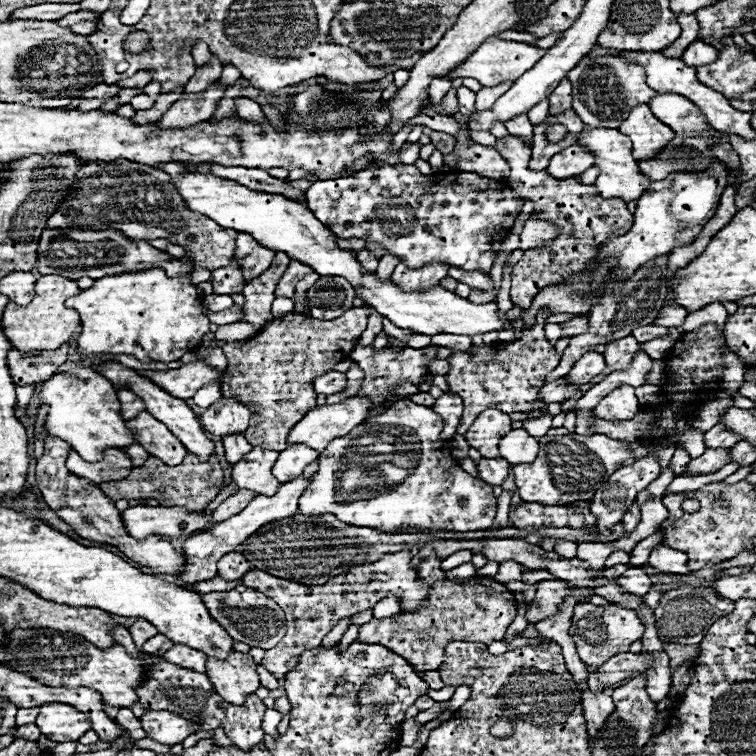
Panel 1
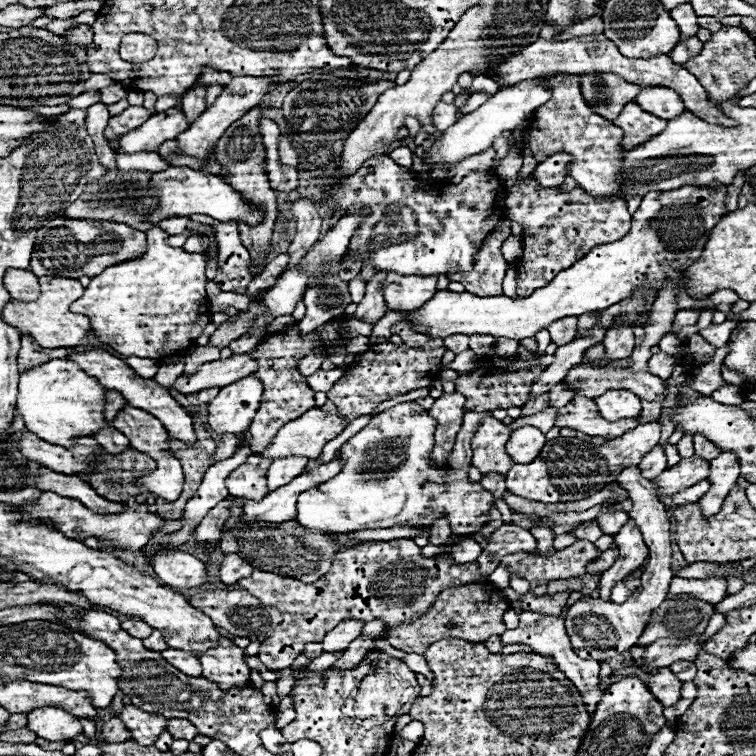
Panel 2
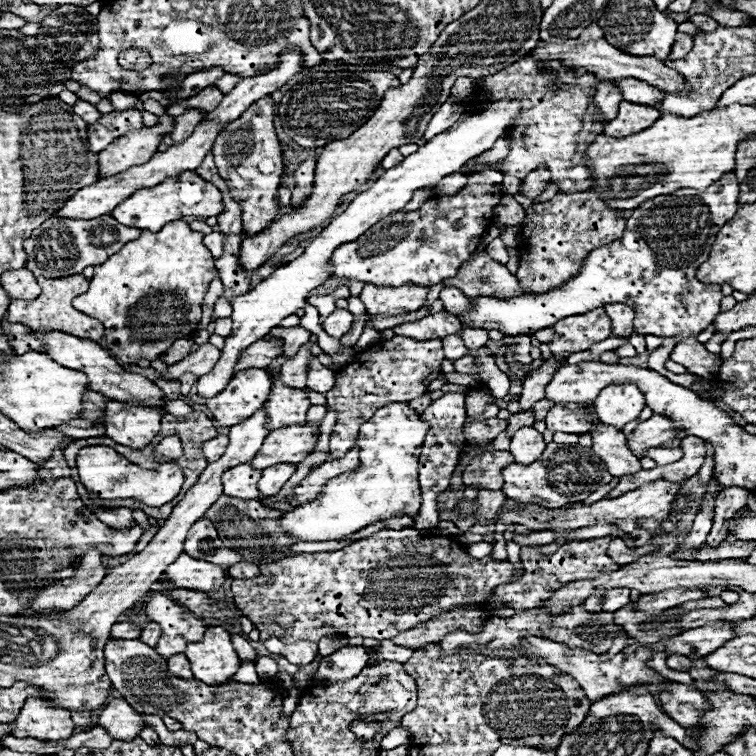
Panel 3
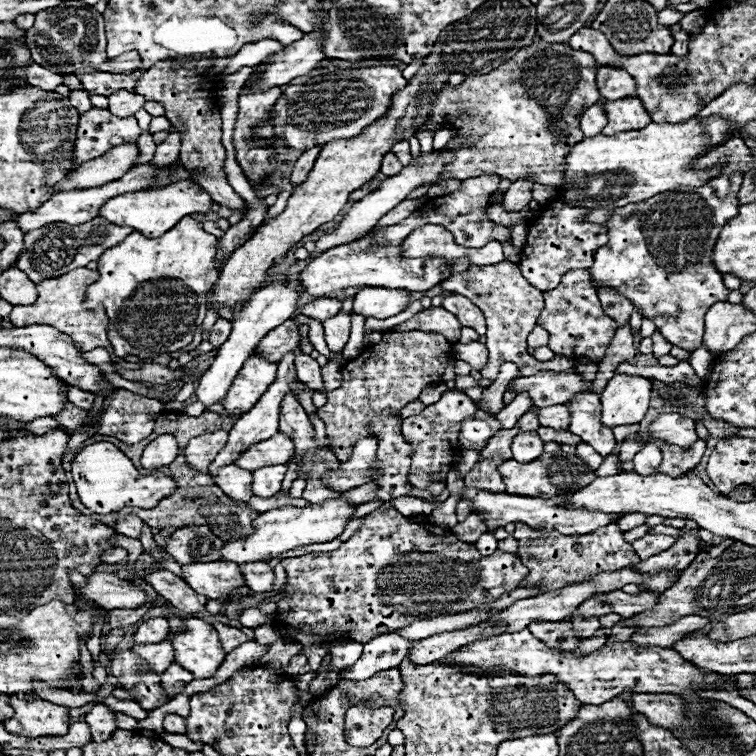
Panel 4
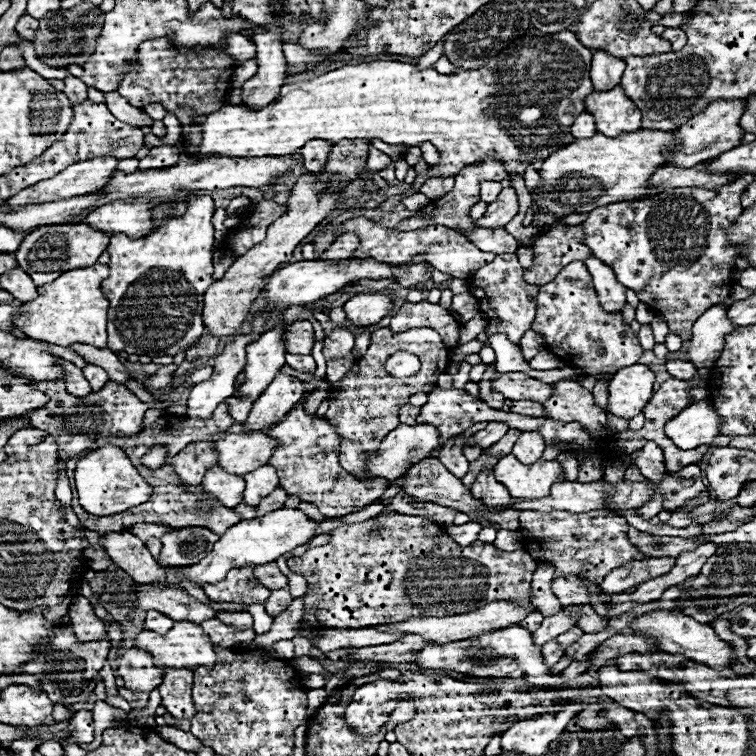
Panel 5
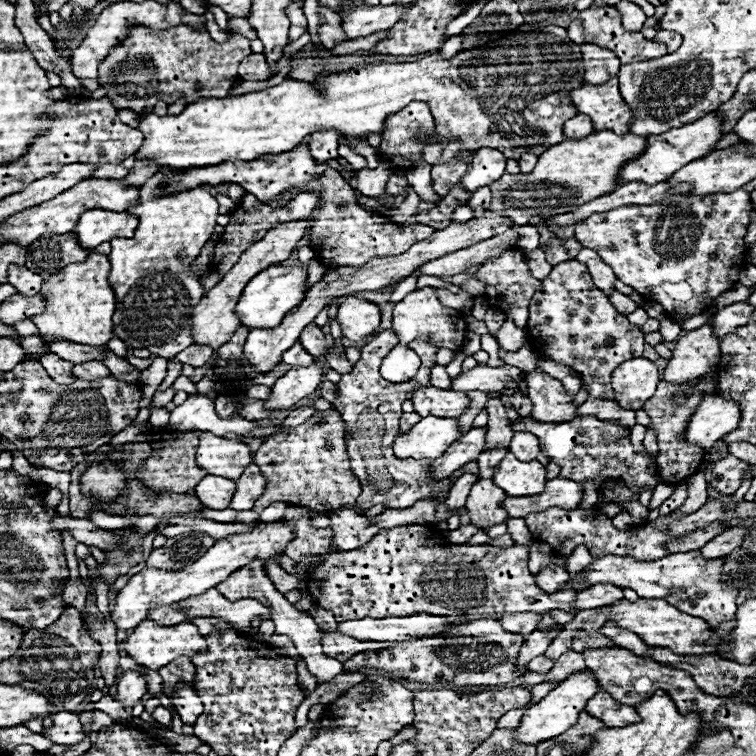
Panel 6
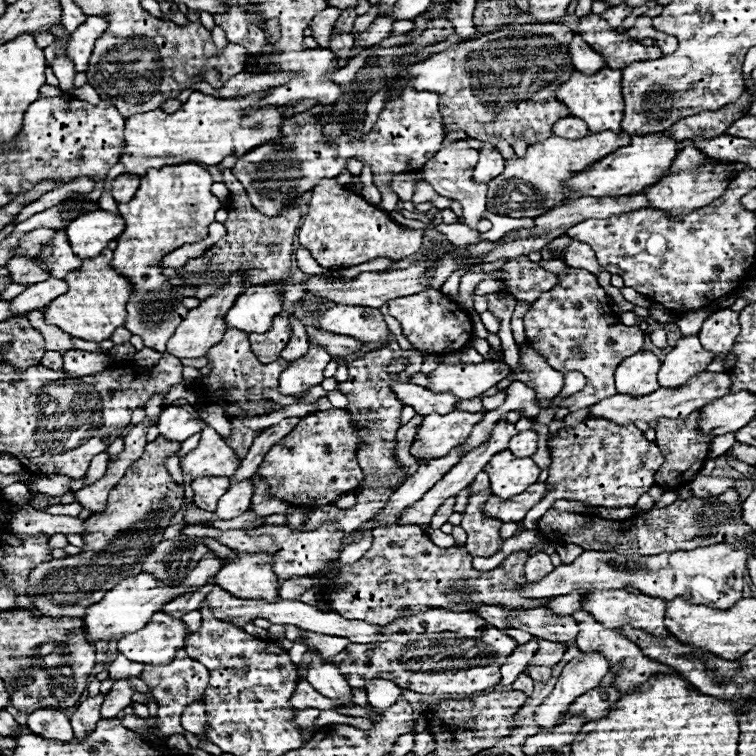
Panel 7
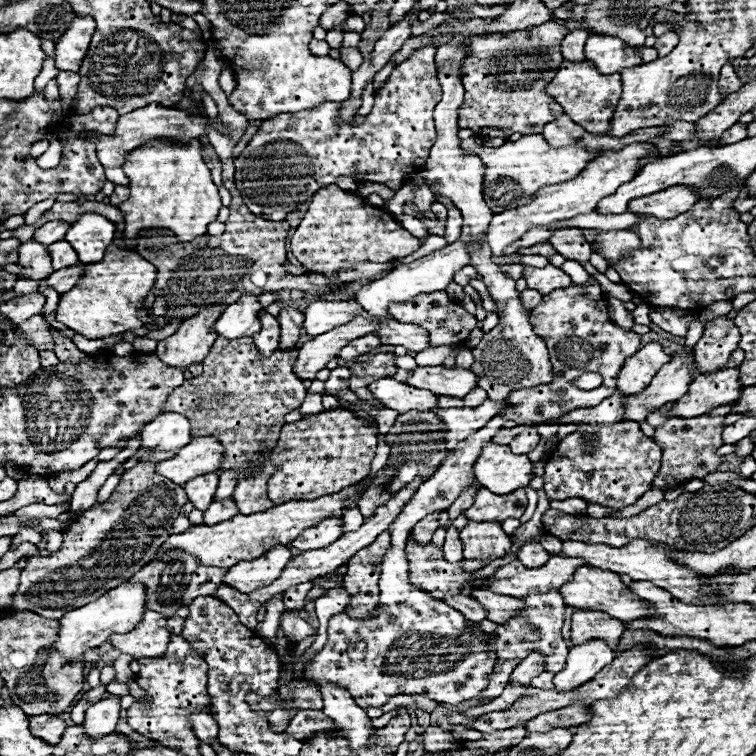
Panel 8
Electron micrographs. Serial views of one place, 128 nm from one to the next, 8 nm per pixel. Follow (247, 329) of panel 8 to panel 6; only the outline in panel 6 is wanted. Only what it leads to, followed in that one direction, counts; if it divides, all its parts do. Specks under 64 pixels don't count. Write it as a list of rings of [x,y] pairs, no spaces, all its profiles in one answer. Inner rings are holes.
[[[270,266],[246,284],[236,306],[236,314],[248,328],[274,328],[280,324],[280,320],[288,314],[290,308],[298,306],[306,298],[306,280],[308,272],[302,266]]]

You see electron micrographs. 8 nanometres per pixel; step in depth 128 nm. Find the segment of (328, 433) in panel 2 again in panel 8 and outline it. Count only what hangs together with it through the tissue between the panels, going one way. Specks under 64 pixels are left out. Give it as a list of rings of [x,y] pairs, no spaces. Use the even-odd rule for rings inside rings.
[[[198,436],[186,444],[174,458],[156,464],[156,472],[172,480],[174,484],[186,484],[188,480],[222,470],[224,446],[214,436]]]

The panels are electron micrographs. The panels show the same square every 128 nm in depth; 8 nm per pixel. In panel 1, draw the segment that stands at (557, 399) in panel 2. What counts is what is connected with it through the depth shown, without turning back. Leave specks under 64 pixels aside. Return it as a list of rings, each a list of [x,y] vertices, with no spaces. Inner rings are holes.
[[[586,352],[586,356],[582,356],[582,360],[570,370],[570,382],[576,384],[576,386],[586,384],[594,376],[598,376],[604,368],[606,368],[606,364],[604,364],[604,356],[602,354]]]

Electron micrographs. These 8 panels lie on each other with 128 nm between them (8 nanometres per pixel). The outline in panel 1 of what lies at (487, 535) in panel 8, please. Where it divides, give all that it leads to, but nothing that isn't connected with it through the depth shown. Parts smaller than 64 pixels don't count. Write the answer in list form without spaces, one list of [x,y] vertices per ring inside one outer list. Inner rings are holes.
[[[488,408],[486,412],[482,412],[474,424],[470,426],[470,430],[466,432],[466,440],[484,456],[484,458],[500,458],[498,454],[498,440],[510,432],[512,420],[508,418],[508,414],[498,412]]]

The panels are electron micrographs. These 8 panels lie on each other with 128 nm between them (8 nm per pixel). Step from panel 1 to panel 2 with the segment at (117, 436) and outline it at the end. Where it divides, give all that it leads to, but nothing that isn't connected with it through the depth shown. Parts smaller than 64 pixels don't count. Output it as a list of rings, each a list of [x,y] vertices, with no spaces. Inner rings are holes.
[[[50,360],[42,366],[20,374],[20,392],[16,410],[22,414],[30,432],[50,444],[62,444],[70,448],[74,438],[94,436],[106,428],[104,400],[106,388],[98,384],[94,376],[88,376],[72,360]]]

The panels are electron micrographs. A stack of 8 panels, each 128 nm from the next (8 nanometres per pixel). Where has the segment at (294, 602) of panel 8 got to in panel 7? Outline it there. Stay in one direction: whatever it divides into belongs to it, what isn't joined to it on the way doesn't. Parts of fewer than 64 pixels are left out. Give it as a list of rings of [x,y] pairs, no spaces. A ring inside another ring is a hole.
[[[292,576],[286,582],[282,582],[282,586],[280,586],[280,598],[284,598],[284,600],[296,600],[296,598],[300,598],[310,588],[314,588],[312,578],[308,578],[308,576]]]

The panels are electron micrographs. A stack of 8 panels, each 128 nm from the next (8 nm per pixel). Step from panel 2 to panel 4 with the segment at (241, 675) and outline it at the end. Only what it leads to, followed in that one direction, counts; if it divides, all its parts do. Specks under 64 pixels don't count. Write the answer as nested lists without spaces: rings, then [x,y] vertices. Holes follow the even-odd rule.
[[[188,618],[186,630],[180,632],[178,636],[172,636],[172,644],[176,650],[174,660],[178,664],[182,664],[186,670],[190,670],[194,674],[194,678],[212,678],[216,674],[216,670],[222,666],[222,662],[226,660],[226,652],[220,644],[216,628],[210,622],[200,620],[200,618]]]

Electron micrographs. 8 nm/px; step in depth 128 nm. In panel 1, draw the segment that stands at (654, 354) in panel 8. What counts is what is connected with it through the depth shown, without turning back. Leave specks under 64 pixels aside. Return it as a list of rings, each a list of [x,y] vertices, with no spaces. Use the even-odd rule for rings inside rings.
[[[624,384],[612,390],[596,408],[594,414],[602,420],[630,420],[638,414],[640,404],[634,394],[634,388]]]

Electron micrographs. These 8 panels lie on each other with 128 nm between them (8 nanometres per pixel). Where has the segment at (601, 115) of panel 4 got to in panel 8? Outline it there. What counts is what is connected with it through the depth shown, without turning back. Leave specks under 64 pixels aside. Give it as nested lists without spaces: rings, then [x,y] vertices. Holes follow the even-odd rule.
[[[562,114],[558,120],[546,124],[544,132],[542,132],[542,136],[548,140],[548,144],[554,144],[554,146],[574,144],[584,134],[586,134],[586,130],[582,126],[578,126],[576,122],[572,122],[566,114]]]

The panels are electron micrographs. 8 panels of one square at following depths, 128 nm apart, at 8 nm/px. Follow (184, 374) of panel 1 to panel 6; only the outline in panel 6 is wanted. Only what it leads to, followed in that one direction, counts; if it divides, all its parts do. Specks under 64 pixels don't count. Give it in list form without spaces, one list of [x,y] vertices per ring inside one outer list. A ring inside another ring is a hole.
[[[314,322],[304,328],[304,332],[302,332],[302,336],[300,336],[298,342],[300,342],[302,348],[304,348],[308,354],[312,354],[312,356],[324,356],[324,354],[326,354],[326,348],[328,348],[324,332],[322,332]]]

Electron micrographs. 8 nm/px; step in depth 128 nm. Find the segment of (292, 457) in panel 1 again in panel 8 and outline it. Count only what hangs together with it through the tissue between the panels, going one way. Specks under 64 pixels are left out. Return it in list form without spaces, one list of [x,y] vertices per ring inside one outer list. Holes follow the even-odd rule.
[[[234,498],[214,500],[210,508],[204,512],[204,524],[220,524],[224,520],[230,520],[236,514],[238,514],[238,508],[236,508]]]

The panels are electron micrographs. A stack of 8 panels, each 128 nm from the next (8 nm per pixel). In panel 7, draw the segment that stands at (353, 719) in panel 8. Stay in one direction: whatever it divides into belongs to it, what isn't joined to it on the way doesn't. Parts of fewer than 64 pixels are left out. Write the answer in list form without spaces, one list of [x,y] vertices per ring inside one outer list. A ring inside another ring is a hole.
[[[318,654],[312,656],[312,662],[308,666],[308,682],[326,698],[342,700],[344,704],[354,704],[350,686],[340,674],[338,666],[322,660]]]

